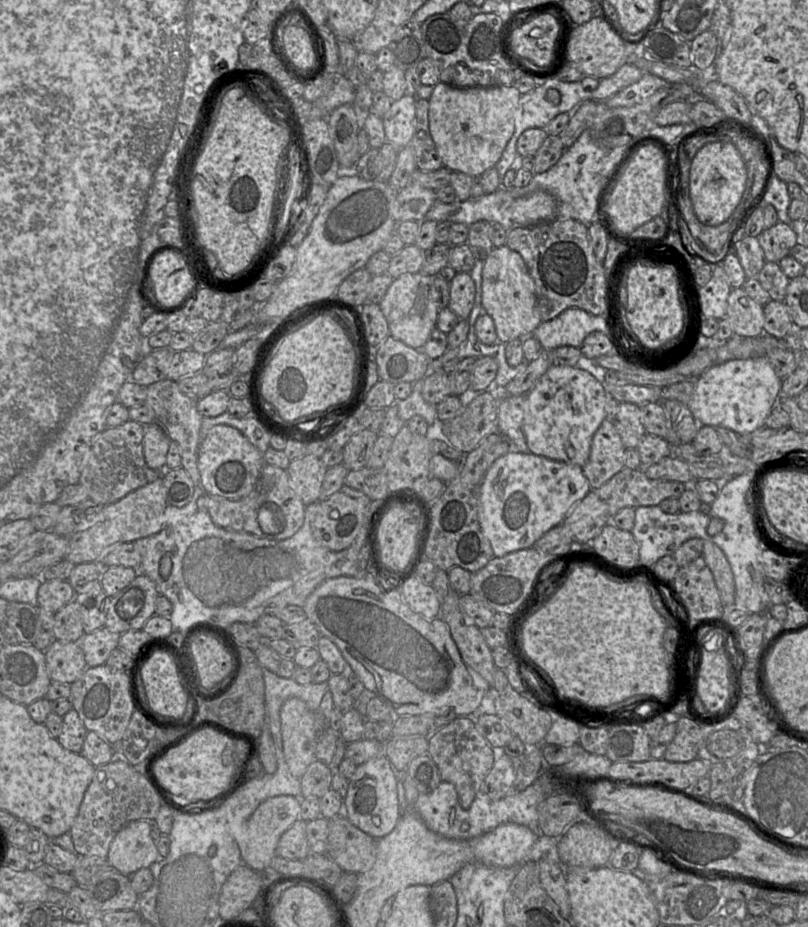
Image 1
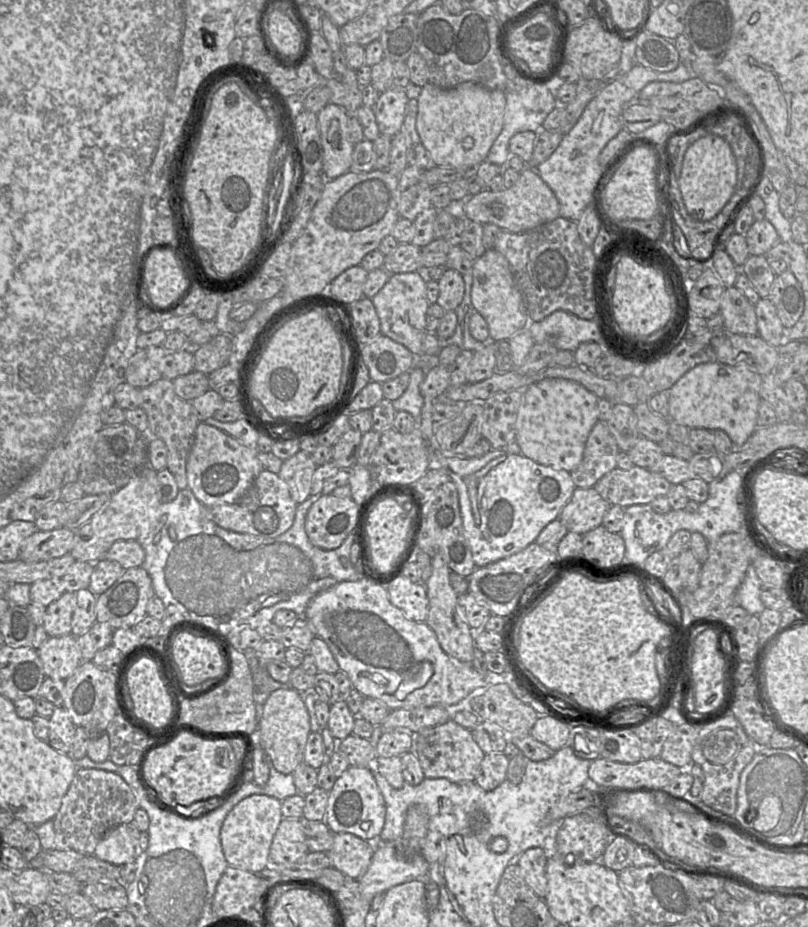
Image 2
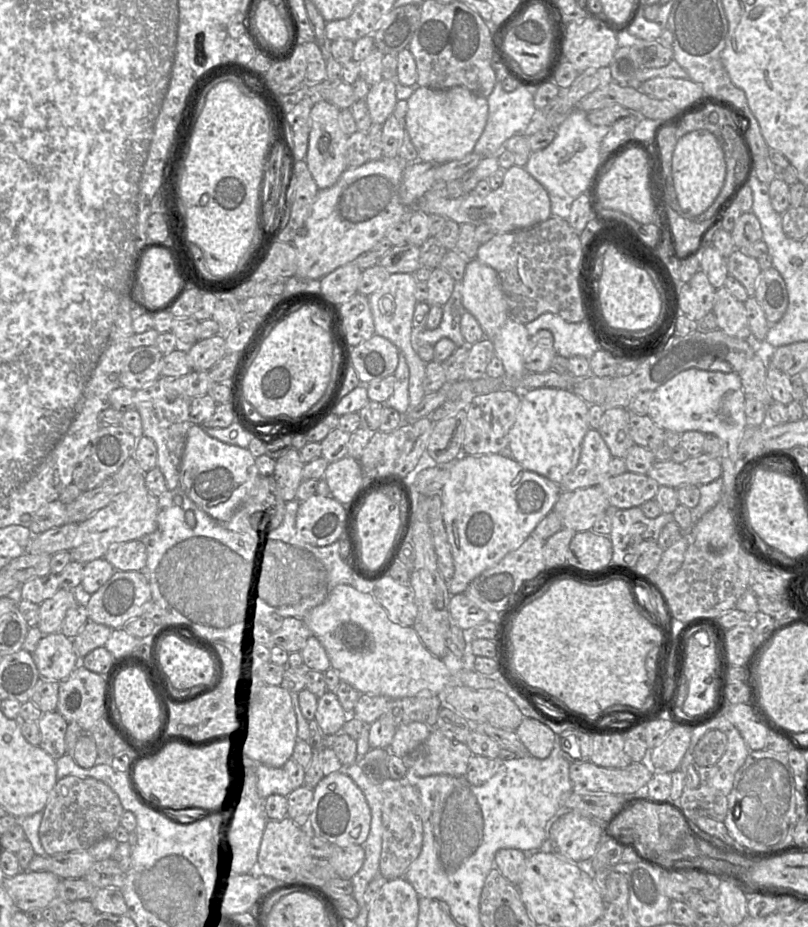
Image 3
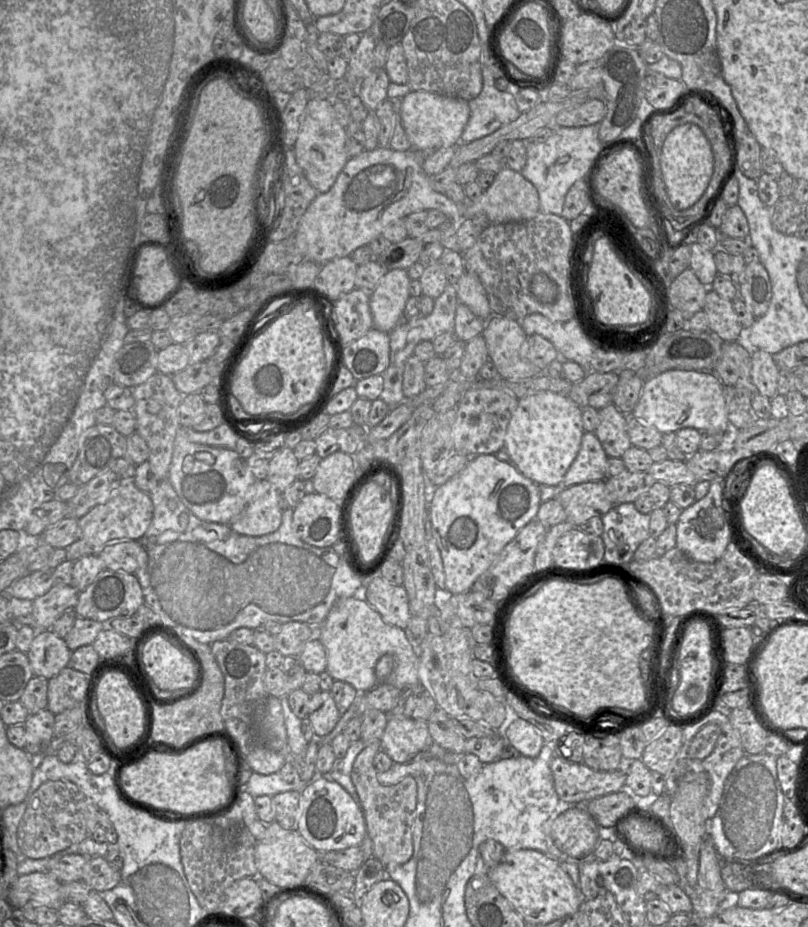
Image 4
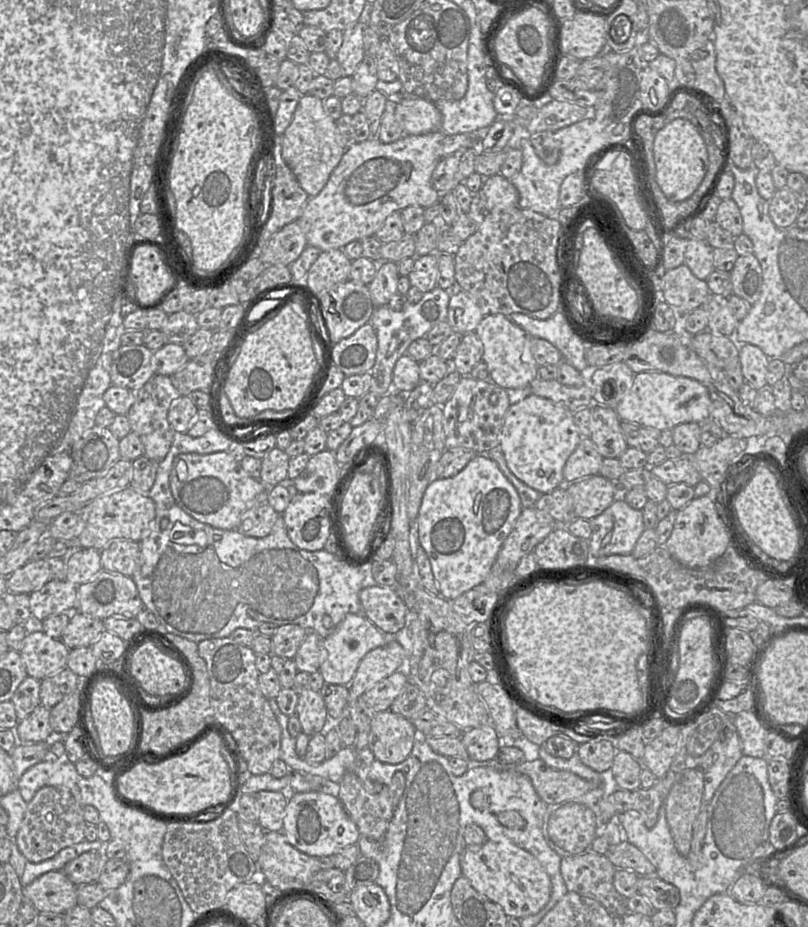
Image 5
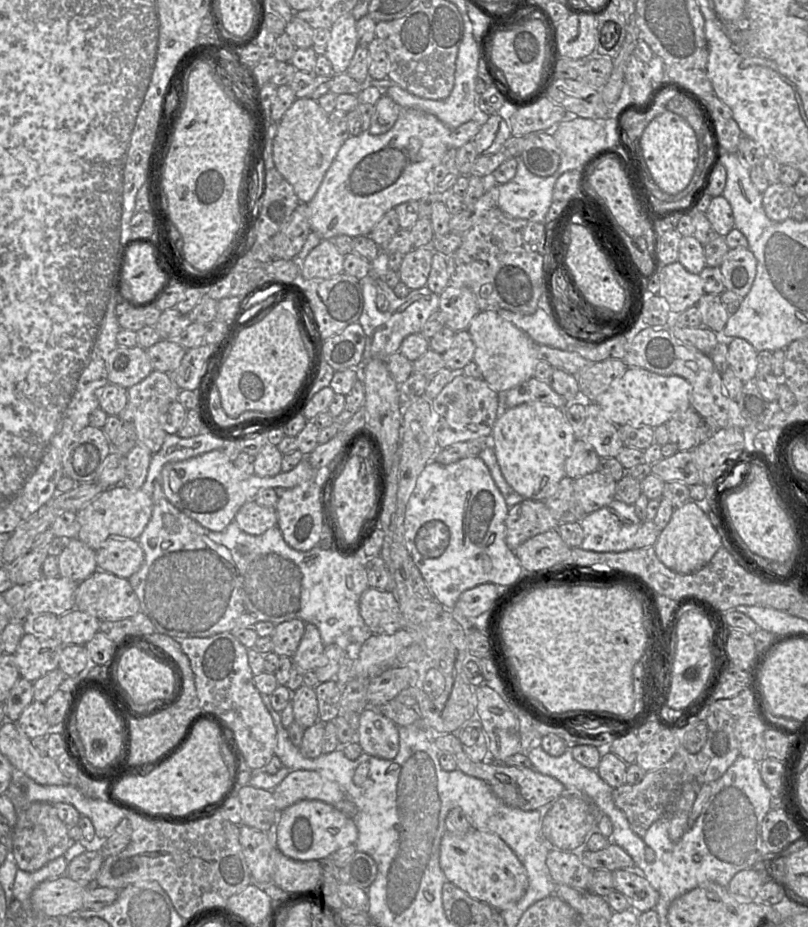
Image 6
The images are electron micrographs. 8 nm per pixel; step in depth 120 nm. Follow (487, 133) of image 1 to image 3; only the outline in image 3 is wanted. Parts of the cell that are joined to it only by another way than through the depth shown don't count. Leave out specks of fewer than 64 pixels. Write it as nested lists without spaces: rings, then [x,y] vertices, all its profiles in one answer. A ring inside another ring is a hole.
[[[415,86],[407,100],[405,131],[415,146],[420,161],[444,164],[473,152],[488,116],[486,97],[474,94],[464,86],[435,90]]]

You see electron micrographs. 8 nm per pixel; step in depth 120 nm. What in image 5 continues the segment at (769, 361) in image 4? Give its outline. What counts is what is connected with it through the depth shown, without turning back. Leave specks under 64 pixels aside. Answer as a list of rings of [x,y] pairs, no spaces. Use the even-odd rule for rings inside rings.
[[[744,344],[738,346],[738,359],[745,382],[755,390],[766,388],[769,357],[754,345]]]

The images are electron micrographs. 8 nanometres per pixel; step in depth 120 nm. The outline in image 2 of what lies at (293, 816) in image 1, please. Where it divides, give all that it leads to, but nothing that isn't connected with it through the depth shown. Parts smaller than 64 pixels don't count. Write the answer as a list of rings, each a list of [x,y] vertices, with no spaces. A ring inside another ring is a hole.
[[[250,795],[236,804],[220,831],[222,850],[228,865],[256,874],[270,865],[271,843],[282,819],[281,801],[268,795]]]

